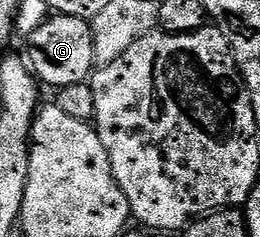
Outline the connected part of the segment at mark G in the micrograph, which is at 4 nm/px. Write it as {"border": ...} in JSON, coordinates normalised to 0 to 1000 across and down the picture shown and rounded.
{"border":[[[192,68],[104,160],[104,186],[119,198],[104,228],[115,287],[169,363],[281,367],[331,346],[362,304],[373,236],[354,101],[296,68]]]}

